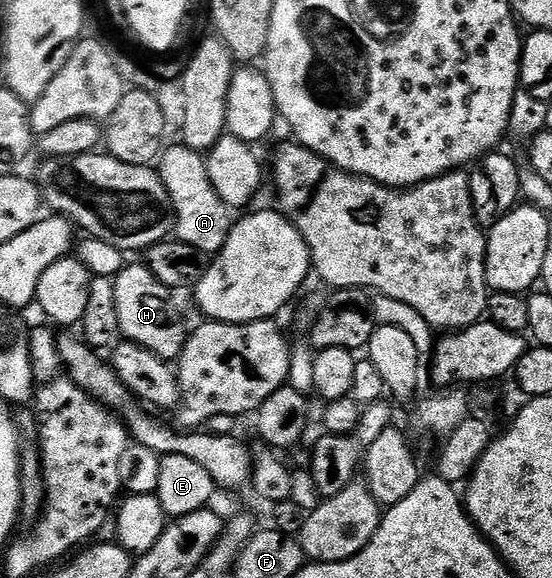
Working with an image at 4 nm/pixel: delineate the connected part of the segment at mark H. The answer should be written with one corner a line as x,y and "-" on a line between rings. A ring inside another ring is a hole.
144,264
126,265
125,269
119,271
117,277
113,279
113,287
115,288
115,312
119,312
120,337
126,342
134,342
142,346
147,352
153,352
160,358
166,360
180,358
185,347
187,329
185,330
180,316
177,315
177,306
173,303
174,291
167,289
161,282
157,282
149,267

